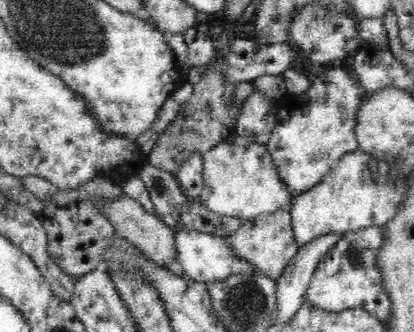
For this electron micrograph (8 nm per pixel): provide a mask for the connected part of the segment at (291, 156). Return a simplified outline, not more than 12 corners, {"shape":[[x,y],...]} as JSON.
{"shape":[[346,70],[288,98],[266,146],[290,202],[358,149]]}

